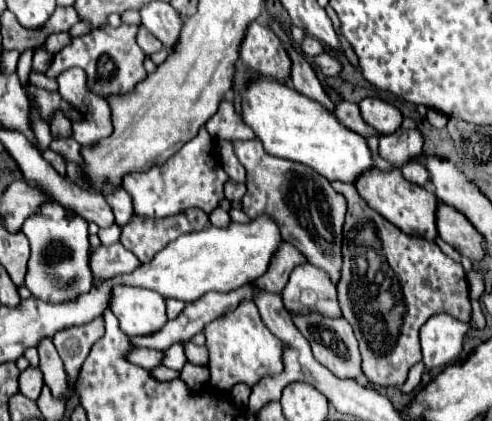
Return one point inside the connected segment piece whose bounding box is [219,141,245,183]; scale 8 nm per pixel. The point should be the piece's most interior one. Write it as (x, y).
(228, 160)

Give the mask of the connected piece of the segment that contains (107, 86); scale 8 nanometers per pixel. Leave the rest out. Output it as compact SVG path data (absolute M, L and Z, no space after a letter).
M105 25L87 35L73 37L73 41L65 49L53 55L47 75L55 79L55 75L59 75L69 67L81 67L87 73L89 89L101 97L107 97L109 93L131 91L147 75L147 71L143 69L145 53L137 45L137 29L139 25L121 25L121 27Z

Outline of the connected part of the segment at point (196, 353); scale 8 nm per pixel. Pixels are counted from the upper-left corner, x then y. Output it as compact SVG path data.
M192 342L183 343L185 347L185 355L189 363L197 365L207 365L209 362L208 350L204 346L196 346Z

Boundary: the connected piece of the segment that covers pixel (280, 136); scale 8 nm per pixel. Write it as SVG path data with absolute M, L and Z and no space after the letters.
M257 77L241 91L241 107L243 121L255 131L269 155L303 163L329 181L349 181L351 185L355 185L361 173L375 169L365 137L345 129L333 111L325 109L325 105L317 105L295 89L289 89L285 83L269 77Z

